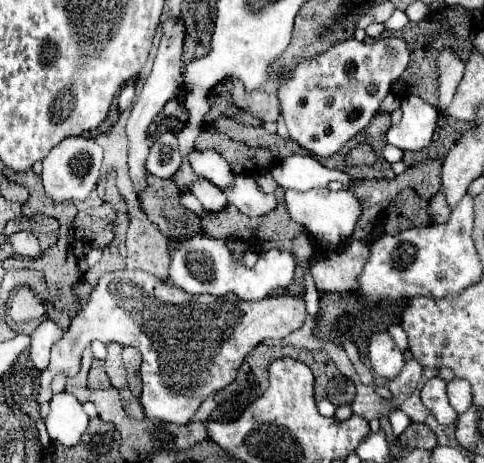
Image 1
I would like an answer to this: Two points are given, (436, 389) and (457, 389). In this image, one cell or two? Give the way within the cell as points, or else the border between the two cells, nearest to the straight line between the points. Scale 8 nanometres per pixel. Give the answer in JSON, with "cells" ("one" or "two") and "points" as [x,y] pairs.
{"cells":"two","points":[[447,383],[447,395],[449,403],[452,405],[452,408],[454,408],[454,410],[457,413],[459,413]]}

